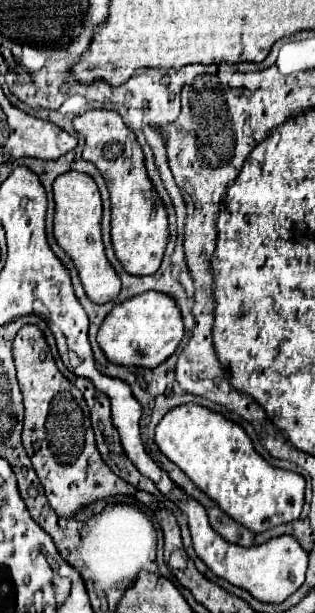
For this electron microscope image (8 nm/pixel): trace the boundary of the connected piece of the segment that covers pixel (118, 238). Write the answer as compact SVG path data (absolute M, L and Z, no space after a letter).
M88 111L84 115L78 115L74 119L74 129L86 137L86 147L82 157L86 161L92 161L98 171L102 173L108 191L110 191L110 201L112 201L112 245L114 251L120 259L120 263L124 265L124 269L132 275L152 275L158 271L166 245L168 245L168 211L166 205L162 205L162 201L154 201L154 185L146 173L146 165L144 165L144 153L136 141L136 135L132 129L128 129L122 121L122 117L116 111Z

